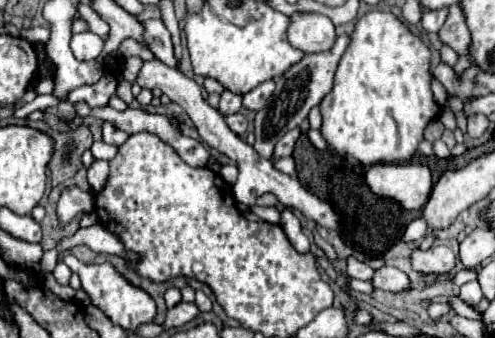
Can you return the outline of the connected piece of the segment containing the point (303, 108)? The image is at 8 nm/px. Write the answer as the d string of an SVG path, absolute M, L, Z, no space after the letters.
M342 34L336 38L336 42L330 50L318 52L318 54L306 54L298 64L294 64L288 72L284 72L276 80L276 90L274 90L272 98L268 100L268 104L260 112L256 112L256 120L254 120L254 134L256 134L254 150L262 158L272 158L274 146L282 138L282 134L300 126L300 122L308 116L310 108L320 104L320 100L332 90L336 66L340 62L344 50L348 48L348 44L350 44L350 36Z

